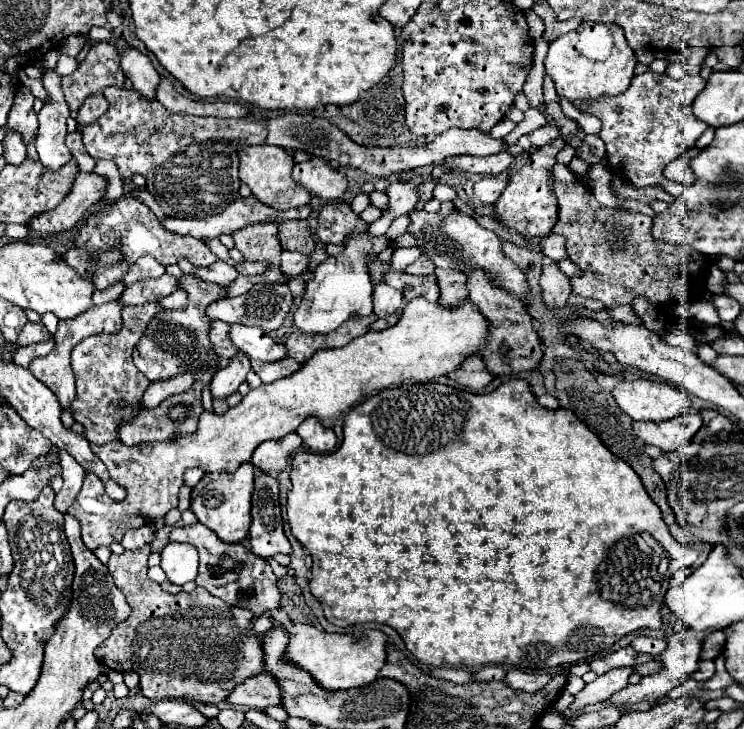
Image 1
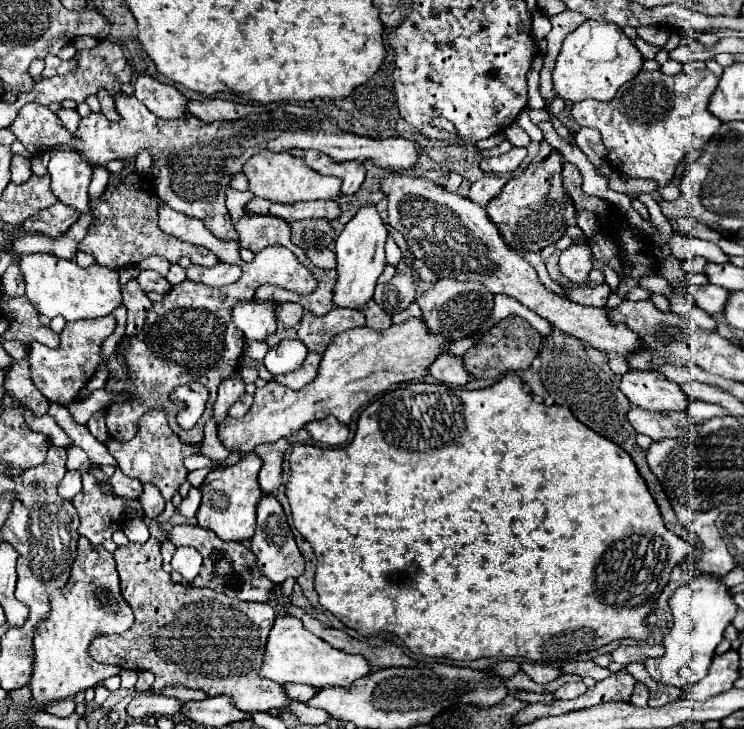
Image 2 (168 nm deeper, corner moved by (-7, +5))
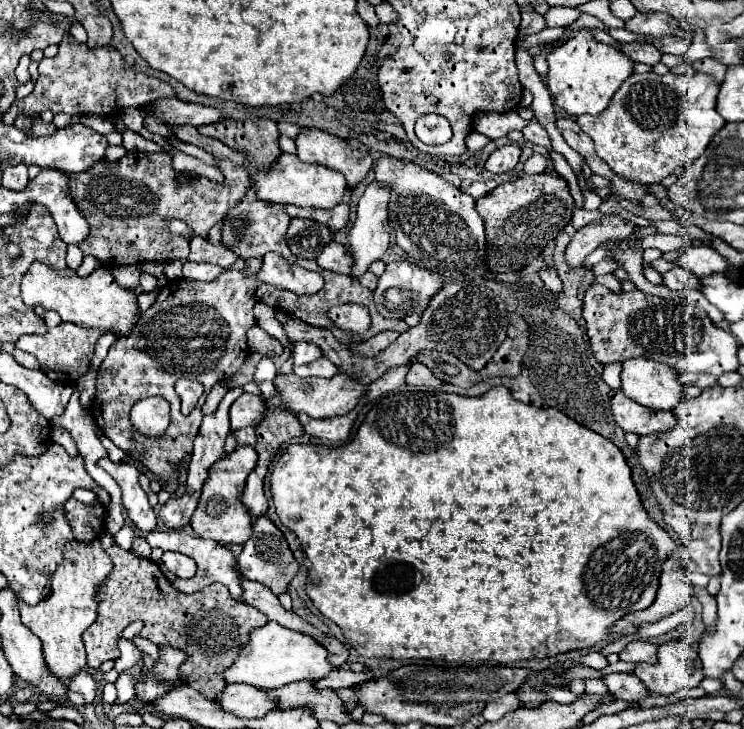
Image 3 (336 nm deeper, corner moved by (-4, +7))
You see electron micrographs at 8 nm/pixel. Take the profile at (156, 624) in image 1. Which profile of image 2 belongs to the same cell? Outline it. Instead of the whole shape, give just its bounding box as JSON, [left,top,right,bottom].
[89,537,293,713]

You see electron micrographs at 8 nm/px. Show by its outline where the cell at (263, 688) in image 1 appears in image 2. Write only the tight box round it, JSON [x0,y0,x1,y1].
[285,685,319,703]

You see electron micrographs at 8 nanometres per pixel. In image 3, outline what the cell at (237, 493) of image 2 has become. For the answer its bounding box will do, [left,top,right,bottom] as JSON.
[190,445,258,545]

